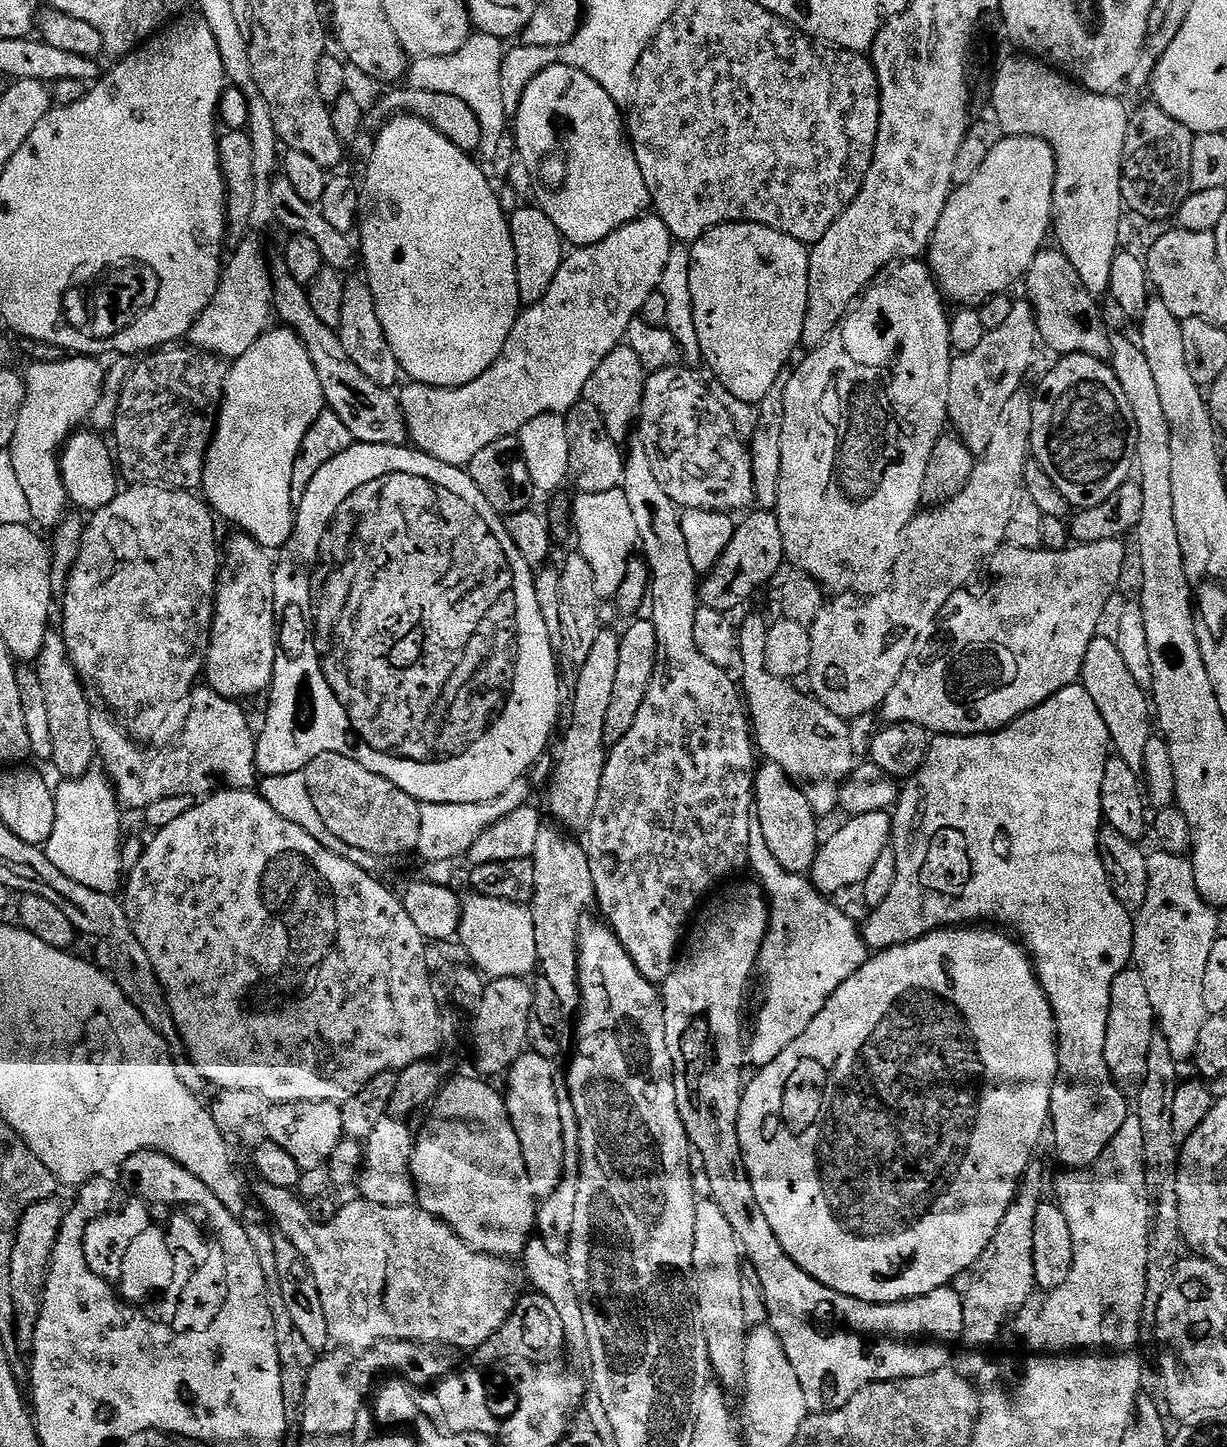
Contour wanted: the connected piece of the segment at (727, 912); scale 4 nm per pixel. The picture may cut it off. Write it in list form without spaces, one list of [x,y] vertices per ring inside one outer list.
[[[755,883],[752,884],[740,884],[737,888],[732,888],[729,892],[722,893],[704,913],[702,913],[703,911],[699,913],[699,916],[701,915],[700,921],[698,921],[698,916],[698,919],[695,921],[695,924],[697,923],[696,929],[693,930],[692,937],[690,937],[689,940],[687,937],[686,943],[683,945],[678,959],[671,965],[670,971],[665,975],[658,995],[662,1001],[662,1011],[664,1014],[666,1054],[670,1058],[672,1081],[674,1082],[674,1094],[676,1095],[676,1105],[678,1106],[680,1121],[688,1135],[689,1145],[694,1149],[695,1155],[696,1152],[700,1155],[700,1160],[704,1163],[704,1176],[708,1179],[709,1190],[712,1191],[709,1192],[710,1198],[720,1207],[722,1214],[726,1214],[726,1222],[730,1222],[730,1226],[734,1230],[734,1234],[736,1235],[736,1239],[742,1249],[743,1255],[746,1257],[746,1260],[752,1264],[754,1270],[758,1272],[761,1290],[764,1291],[767,1327],[772,1328],[773,1331],[776,1332],[777,1339],[780,1340],[782,1350],[790,1362],[790,1366],[794,1370],[794,1374],[798,1380],[798,1386],[802,1388],[804,1404],[807,1406],[809,1413],[833,1412],[836,1408],[843,1406],[855,1392],[865,1388],[867,1384],[873,1384],[879,1380],[914,1378],[915,1376],[921,1376],[922,1374],[930,1374],[934,1370],[945,1367],[946,1360],[944,1360],[944,1351],[947,1350],[948,1343],[950,1343],[955,1336],[957,1339],[958,1333],[964,1326],[964,1319],[962,1318],[962,1302],[960,1301],[960,1292],[952,1286],[935,1288],[934,1290],[930,1290],[930,1294],[922,1294],[921,1296],[915,1296],[909,1300],[899,1300],[893,1304],[867,1304],[858,1298],[850,1298],[846,1294],[838,1294],[834,1290],[822,1286],[815,1280],[815,1278],[813,1278],[813,1276],[805,1274],[805,1272],[784,1253],[782,1246],[778,1242],[778,1238],[770,1230],[770,1222],[766,1222],[766,1218],[762,1214],[762,1210],[754,1198],[754,1190],[752,1189],[751,1182],[748,1180],[748,1174],[744,1171],[744,1165],[740,1155],[741,1145],[737,1140],[736,1134],[736,1118],[737,1114],[740,1112],[740,1097],[742,1095],[742,1080],[740,1084],[740,1004],[736,1000],[743,996],[744,986],[748,982],[748,975],[750,975],[751,972],[754,972],[754,969],[757,967],[760,944],[764,941],[764,933],[768,930],[768,917],[770,915],[770,905],[763,891],[761,891]]]

